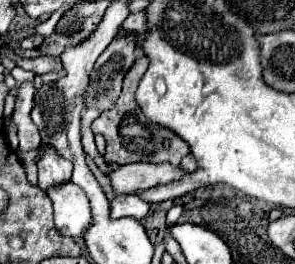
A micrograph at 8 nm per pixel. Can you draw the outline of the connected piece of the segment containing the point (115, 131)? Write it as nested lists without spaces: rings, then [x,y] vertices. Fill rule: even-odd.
[[[140,57],[136,59],[134,69],[130,69],[126,73],[124,79],[124,87],[122,87],[122,95],[116,101],[116,107],[112,111],[102,113],[94,123],[92,123],[92,131],[102,135],[106,139],[106,153],[104,159],[110,165],[126,165],[126,163],[172,163],[174,167],[180,165],[182,157],[190,155],[190,147],[186,147],[186,143],[182,143],[182,139],[176,139],[176,135],[172,131],[166,131],[162,127],[152,129],[148,127],[148,119],[138,111],[138,105],[134,103],[134,91],[138,81],[142,79],[142,75],[148,69],[148,59]],[[164,141],[170,141],[170,147],[164,147]]]

